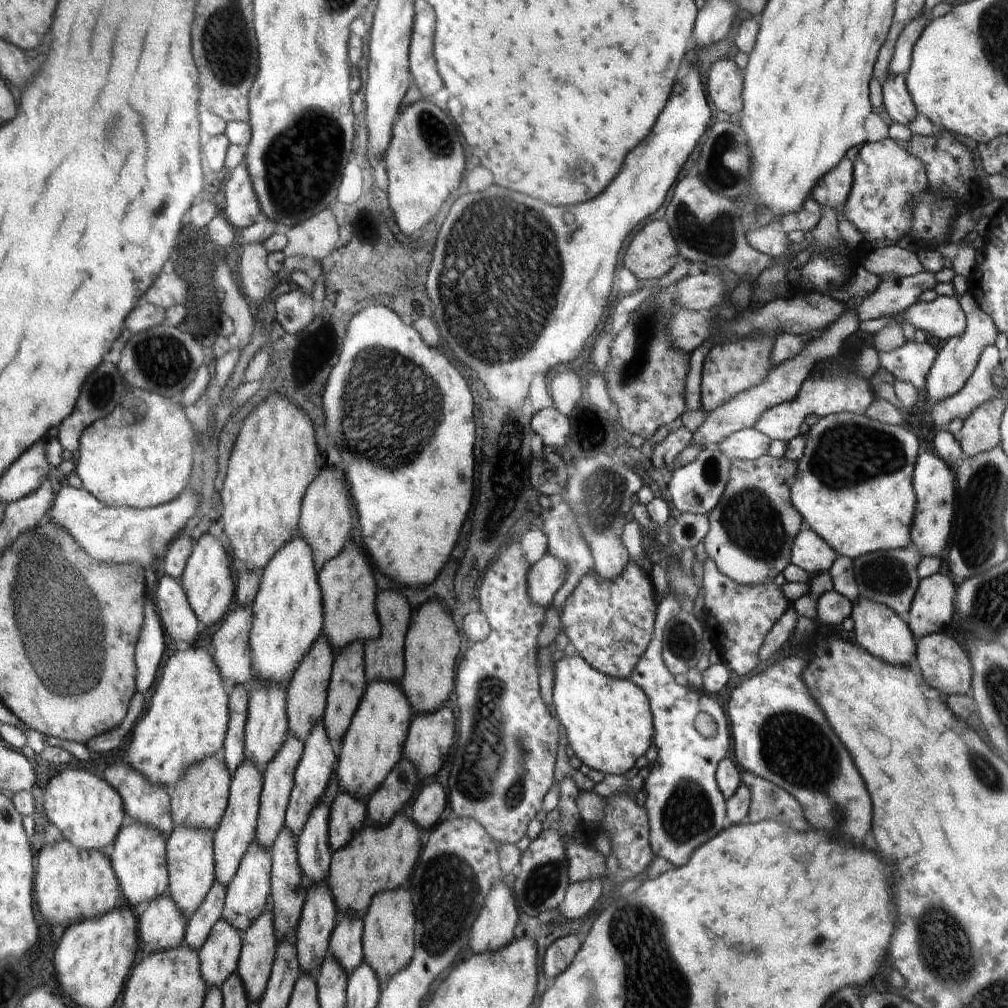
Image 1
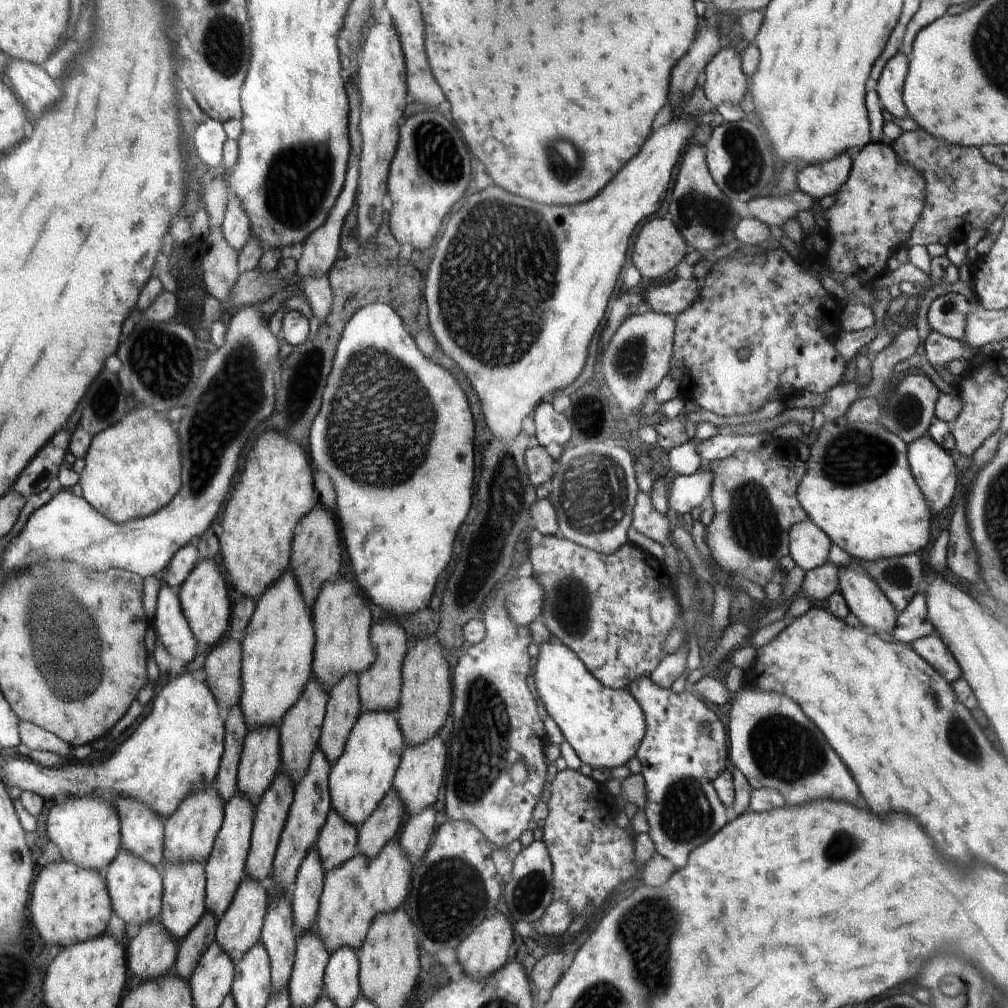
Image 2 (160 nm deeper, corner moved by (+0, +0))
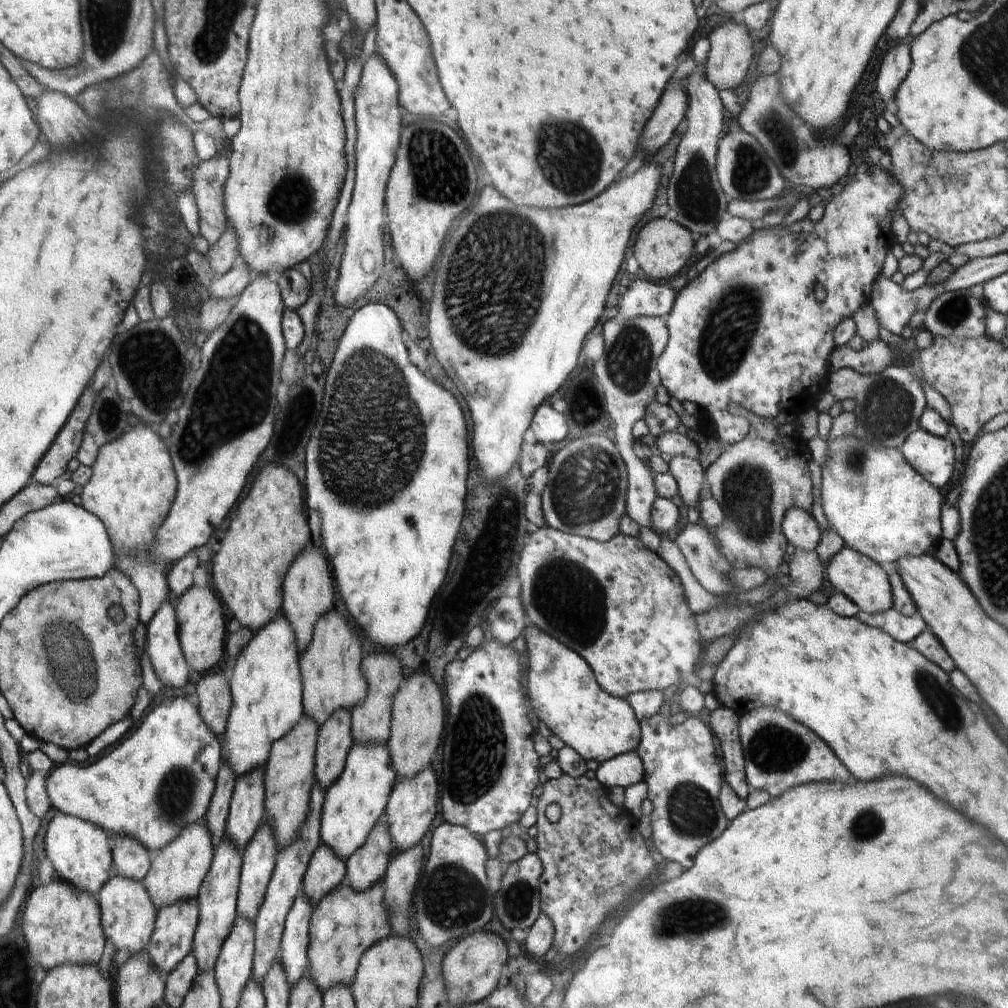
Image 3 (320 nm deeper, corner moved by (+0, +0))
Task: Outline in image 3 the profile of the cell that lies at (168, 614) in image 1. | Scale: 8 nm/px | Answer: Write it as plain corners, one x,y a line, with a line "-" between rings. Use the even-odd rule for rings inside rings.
164,603
146,627
145,651
154,674
166,688
182,688
188,682
188,665
179,641
179,621
174,604

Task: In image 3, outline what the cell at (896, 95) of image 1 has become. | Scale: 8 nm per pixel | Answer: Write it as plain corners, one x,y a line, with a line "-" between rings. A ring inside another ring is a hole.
909,41
896,44
892,50
886,52
886,56
880,64
880,74
878,74
878,82
876,82
880,97
884,102
894,98
910,67
911,50

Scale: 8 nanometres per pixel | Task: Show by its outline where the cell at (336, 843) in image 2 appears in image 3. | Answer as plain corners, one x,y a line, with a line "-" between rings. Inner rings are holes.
321,842
319,845
318,850
316,850
316,853
311,858
311,862
308,865
306,876
303,878
303,893
306,895
305,897
311,902
312,906
314,906
313,910
315,909
315,906
319,904
320,901
323,900
324,897
327,896
328,893
334,891
340,884
342,884
343,880
347,876
347,865
346,861
341,859
340,857
337,857
335,855
335,852
328,848
326,845

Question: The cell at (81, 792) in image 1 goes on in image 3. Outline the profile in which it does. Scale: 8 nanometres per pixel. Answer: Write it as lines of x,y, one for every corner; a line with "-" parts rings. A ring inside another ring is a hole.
58,812
49,822
45,836
45,851
60,880
66,881
78,890
86,891
96,899
103,892
103,886
115,873
111,838
107,832
91,822

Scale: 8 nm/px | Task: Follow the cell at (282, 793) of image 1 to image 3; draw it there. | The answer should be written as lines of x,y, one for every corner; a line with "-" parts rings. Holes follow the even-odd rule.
266,820
263,824
241,854
238,917
245,918
251,925
264,902
278,852
271,827

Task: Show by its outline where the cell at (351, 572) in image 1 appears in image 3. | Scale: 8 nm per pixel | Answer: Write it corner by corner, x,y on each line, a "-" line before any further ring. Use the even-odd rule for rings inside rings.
336,610
328,614
328,618
320,619
320,626
316,626
316,642
312,642
312,650
300,658
300,670
304,670
303,679
303,710
308,717
318,725
322,726
336,714
340,709
347,709
351,712
355,707
359,707
367,696
367,680
360,672
363,666
362,648
360,648
360,638
354,630
350,630
348,622
338,616

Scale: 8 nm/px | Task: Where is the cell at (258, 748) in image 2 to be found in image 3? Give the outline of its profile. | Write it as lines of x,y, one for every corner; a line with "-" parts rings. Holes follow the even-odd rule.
261,767
244,777
238,777
231,796
225,836
240,854
264,826
267,809
263,772
264,768

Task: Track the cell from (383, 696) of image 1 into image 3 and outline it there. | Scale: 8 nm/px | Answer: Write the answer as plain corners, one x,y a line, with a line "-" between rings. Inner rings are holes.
354,744
350,749
347,754
346,770
344,770
339,780
325,792
326,797
323,802
322,842
328,848
331,848
337,857
346,861
366,842
367,836
374,825
383,818
386,812
388,801
397,783
396,778
395,768
392,766
390,751
386,744
377,747

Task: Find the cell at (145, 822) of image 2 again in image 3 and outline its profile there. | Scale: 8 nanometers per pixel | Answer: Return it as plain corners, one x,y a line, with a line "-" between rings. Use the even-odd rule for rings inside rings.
126,835
112,837
110,847
114,855
114,874
138,882
143,881
150,866
150,853
147,848

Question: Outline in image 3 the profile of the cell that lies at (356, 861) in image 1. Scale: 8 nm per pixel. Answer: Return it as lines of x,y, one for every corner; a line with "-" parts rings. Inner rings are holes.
345,878
312,911
310,922
310,968
306,975
322,993
333,987
348,987
357,976
360,960
367,950
393,934
388,910
383,903
382,880
367,891
354,891

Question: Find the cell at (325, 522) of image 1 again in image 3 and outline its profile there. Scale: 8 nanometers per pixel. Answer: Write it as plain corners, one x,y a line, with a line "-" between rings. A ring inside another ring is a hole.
304,550
304,558
292,566
292,574
284,578
284,618
292,622
292,630
296,630
296,646
300,652
304,652
312,640
312,630
318,618
332,610
334,604
334,584
332,584
332,572
324,556
318,554
318,550

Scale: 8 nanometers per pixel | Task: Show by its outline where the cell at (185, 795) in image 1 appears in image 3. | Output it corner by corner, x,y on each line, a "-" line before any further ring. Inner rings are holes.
202,820
184,829
166,849
149,854
150,866
142,882
157,912
180,901
192,901
198,897
214,861
214,852
207,823

